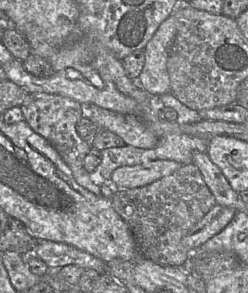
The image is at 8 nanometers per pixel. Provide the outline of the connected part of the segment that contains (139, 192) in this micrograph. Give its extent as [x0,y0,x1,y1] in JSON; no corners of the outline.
[111,164,216,266]

